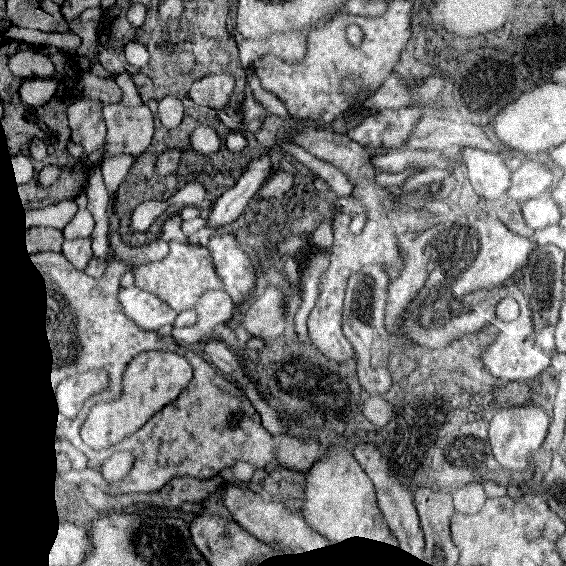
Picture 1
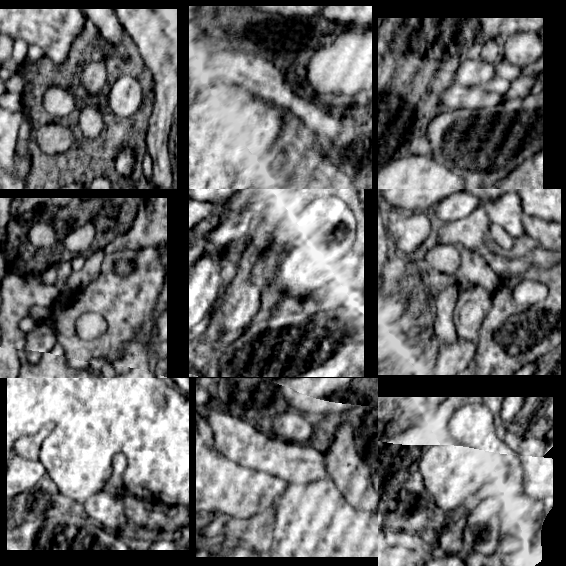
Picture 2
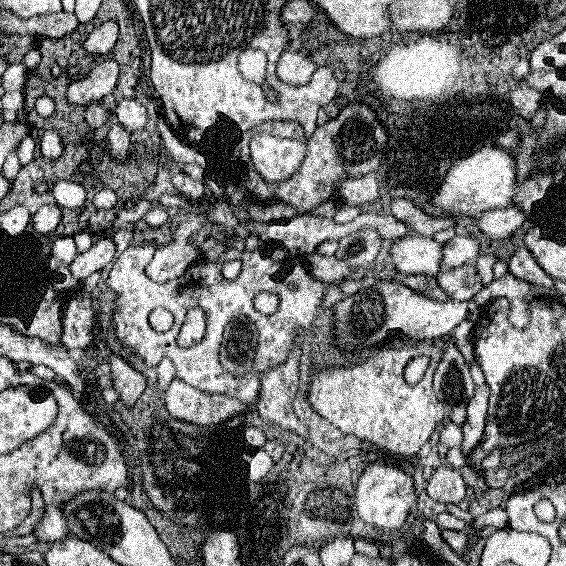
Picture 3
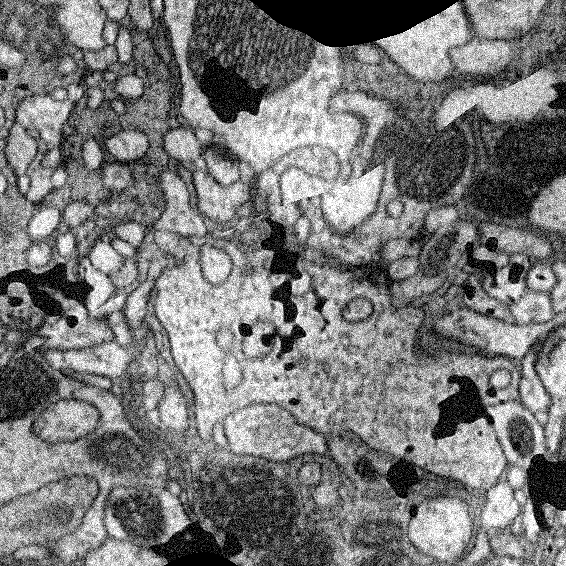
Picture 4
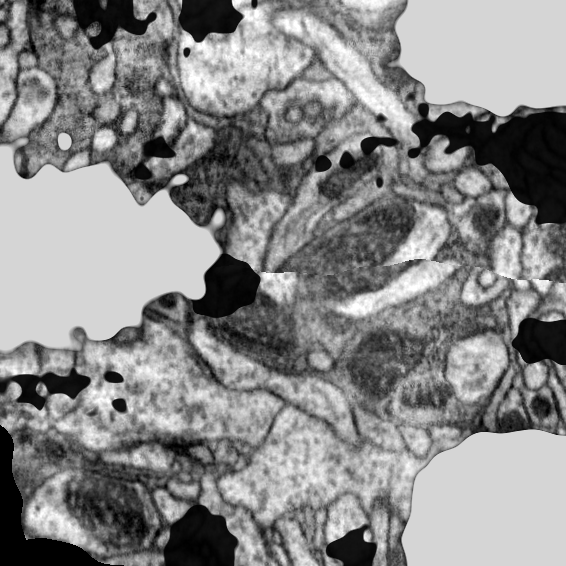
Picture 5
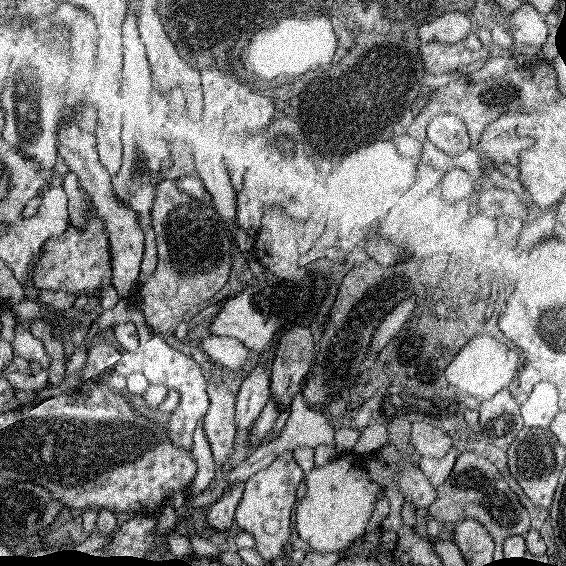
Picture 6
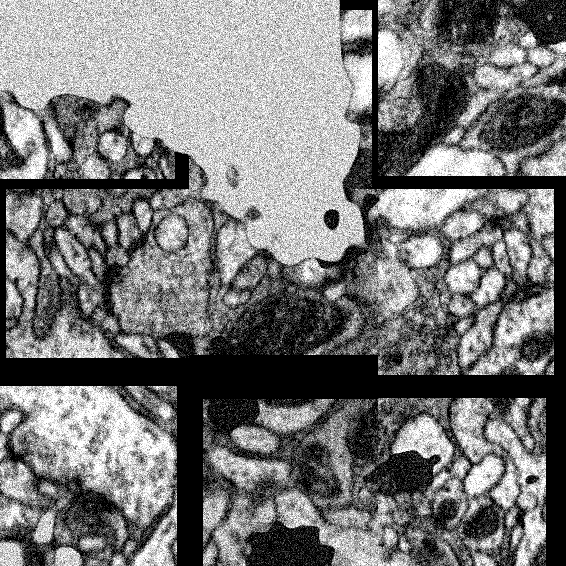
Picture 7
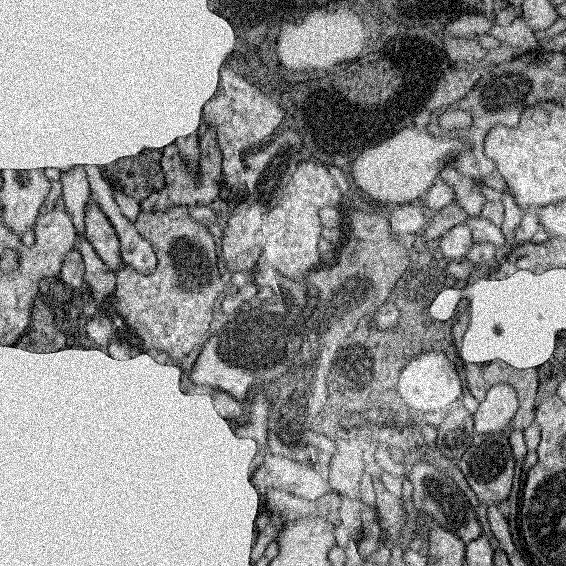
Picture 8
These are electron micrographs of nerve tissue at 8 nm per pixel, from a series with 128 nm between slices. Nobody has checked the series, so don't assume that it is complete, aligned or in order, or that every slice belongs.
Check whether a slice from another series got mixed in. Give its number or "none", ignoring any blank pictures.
none

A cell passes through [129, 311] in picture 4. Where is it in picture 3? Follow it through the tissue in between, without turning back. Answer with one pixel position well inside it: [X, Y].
[96, 259]

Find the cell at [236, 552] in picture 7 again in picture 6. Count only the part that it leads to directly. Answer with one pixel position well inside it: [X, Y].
[264, 512]

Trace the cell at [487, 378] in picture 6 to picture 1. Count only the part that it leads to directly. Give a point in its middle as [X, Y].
[515, 433]

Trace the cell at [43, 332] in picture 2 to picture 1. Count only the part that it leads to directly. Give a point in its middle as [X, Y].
[145, 309]

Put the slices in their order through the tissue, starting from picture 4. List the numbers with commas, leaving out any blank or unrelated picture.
4, 3, 1, 5, 2, 7, 8, 6

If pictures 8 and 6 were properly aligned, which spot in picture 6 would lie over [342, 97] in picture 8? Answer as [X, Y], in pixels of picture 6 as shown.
[335, 100]

